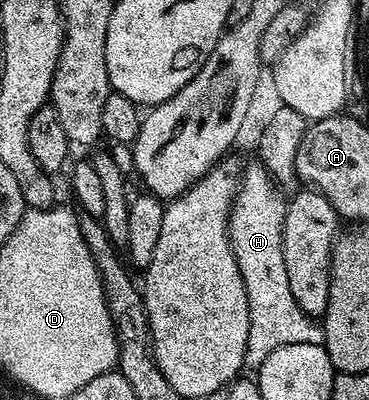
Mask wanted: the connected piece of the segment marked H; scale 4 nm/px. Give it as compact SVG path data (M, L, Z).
M254 164L254 166L245 165L240 175L240 191L236 194L236 202L232 205L232 211L228 217L228 239L232 245L232 251L238 262L238 272L242 272L242 280L246 284L246 300L250 304L250 336L246 344L246 356L244 357L245 367L257 368L262 362L266 360L266 356L270 352L277 351L278 348L285 347L286 344L316 344L324 345L324 327L317 319L311 318L309 314L304 314L302 308L298 308L298 304L294 300L294 296L290 296L290 279L286 276L286 260L282 252L282 232L284 231L284 212L286 209L286 198L280 195L281 189L273 181L271 175L268 174L267 168L261 164Z

